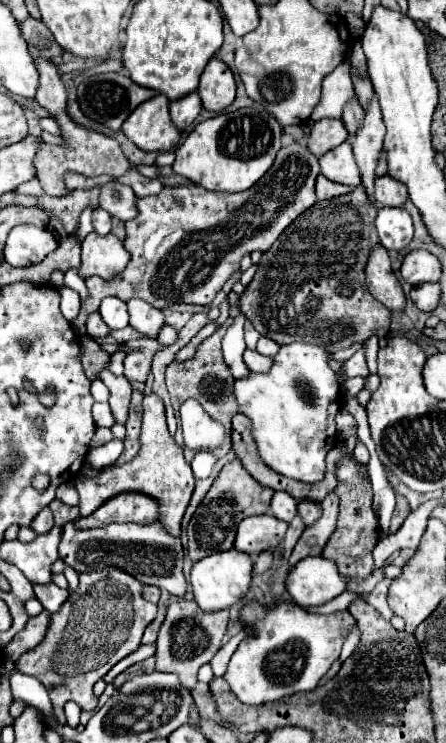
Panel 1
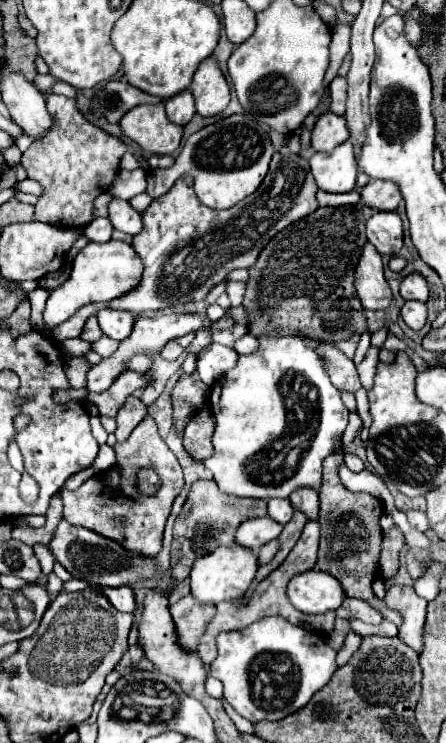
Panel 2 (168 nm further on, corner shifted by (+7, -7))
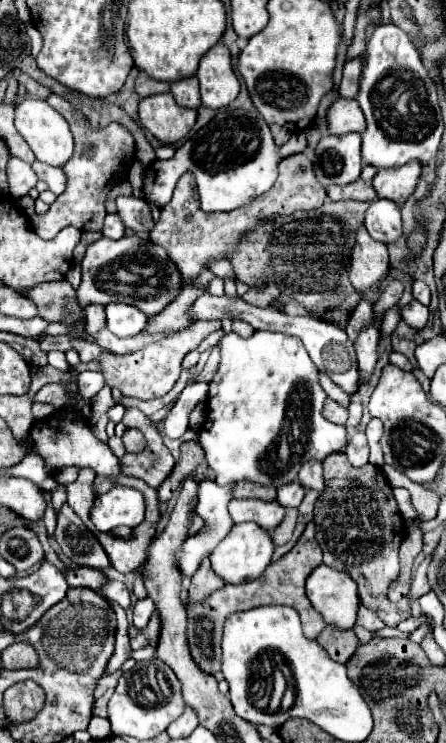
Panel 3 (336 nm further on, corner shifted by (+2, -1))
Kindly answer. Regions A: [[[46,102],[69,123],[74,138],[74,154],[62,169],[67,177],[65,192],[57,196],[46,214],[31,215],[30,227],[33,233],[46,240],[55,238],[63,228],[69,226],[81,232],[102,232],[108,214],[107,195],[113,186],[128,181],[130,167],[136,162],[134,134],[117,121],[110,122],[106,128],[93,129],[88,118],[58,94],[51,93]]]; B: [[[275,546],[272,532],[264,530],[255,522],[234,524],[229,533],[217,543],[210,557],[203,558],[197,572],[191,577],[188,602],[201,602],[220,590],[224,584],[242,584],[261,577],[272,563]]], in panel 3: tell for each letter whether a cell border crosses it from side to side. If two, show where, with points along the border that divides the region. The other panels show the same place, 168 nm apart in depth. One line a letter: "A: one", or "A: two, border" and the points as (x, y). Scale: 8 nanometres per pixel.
A: one
B: two, border (210, 557), (209, 561), (212, 570), (226, 583)

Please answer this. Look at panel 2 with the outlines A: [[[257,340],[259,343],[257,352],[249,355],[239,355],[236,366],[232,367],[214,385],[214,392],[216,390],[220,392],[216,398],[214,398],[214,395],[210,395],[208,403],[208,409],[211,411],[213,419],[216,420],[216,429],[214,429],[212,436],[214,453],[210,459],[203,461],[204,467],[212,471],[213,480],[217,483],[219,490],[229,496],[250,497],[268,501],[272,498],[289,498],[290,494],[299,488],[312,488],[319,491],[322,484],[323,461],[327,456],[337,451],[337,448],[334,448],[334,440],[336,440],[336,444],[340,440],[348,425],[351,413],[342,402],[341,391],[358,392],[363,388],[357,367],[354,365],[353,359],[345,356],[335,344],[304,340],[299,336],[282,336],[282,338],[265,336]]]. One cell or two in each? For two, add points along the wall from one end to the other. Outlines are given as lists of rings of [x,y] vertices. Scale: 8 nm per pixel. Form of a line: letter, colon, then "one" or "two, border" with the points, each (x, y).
A: two, border (304, 340), (324, 360), (328, 378), (340, 391)

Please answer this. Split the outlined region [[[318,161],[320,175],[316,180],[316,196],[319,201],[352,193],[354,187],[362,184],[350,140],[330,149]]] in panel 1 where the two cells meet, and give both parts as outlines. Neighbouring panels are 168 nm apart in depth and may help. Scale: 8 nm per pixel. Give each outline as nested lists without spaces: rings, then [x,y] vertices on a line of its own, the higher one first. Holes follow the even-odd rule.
[[[350,140],[330,149],[318,158],[320,174],[329,181],[358,187],[362,184],[360,170],[355,160]]]
[[[323,174],[317,176],[316,196],[319,201],[330,200],[334,197],[340,197],[346,193],[352,193],[353,191],[353,186],[342,185],[341,183],[329,181],[329,179],[323,176]]]

